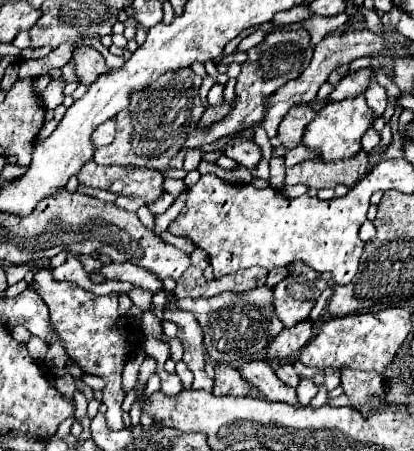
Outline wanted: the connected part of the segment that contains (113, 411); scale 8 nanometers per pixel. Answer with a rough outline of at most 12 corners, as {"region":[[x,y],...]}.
{"region":[[73,283],[33,287],[47,303],[67,355],[107,383],[109,429],[121,419],[121,371],[135,353],[117,293]]}

